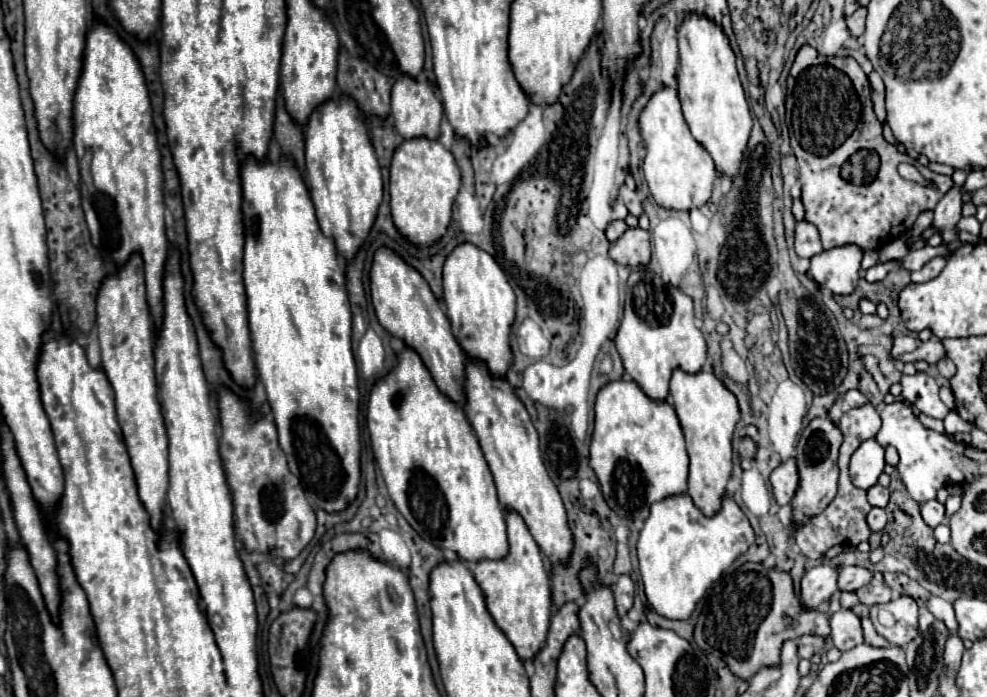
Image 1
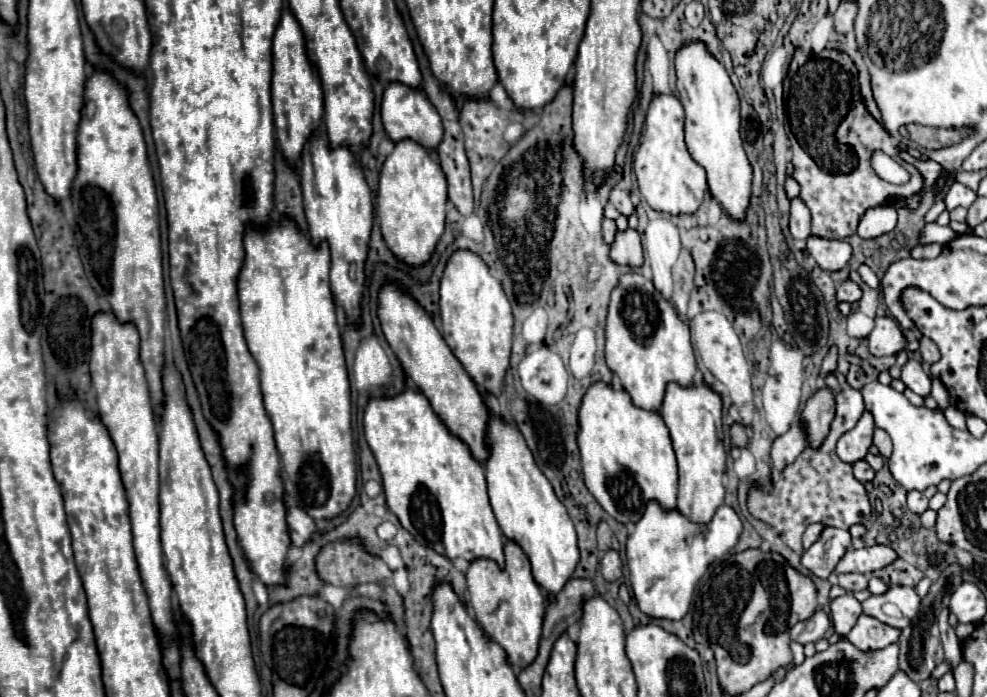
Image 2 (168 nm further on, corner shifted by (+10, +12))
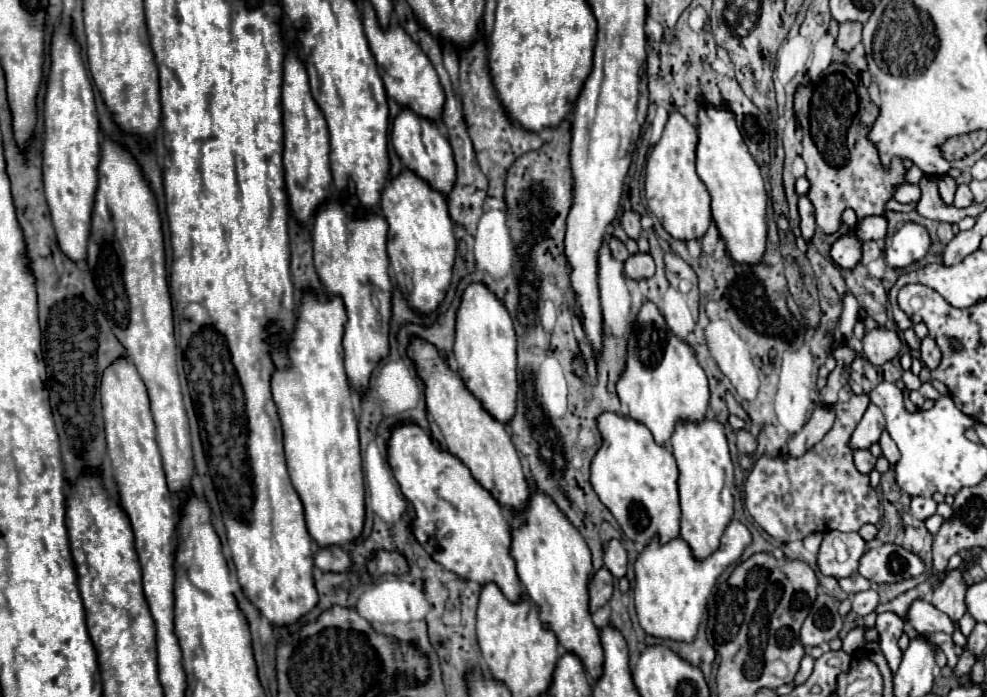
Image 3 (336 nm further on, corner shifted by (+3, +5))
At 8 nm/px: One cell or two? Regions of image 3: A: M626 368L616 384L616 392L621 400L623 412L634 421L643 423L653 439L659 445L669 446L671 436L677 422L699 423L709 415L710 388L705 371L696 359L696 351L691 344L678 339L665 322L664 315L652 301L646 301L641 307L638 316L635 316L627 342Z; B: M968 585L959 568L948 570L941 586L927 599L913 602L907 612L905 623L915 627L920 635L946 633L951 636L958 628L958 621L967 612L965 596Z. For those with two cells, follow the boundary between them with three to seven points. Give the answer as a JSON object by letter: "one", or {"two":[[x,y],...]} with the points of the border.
{"A":"one","B":{"two":[[928,598],[937,609],[944,612],[957,624]]}}

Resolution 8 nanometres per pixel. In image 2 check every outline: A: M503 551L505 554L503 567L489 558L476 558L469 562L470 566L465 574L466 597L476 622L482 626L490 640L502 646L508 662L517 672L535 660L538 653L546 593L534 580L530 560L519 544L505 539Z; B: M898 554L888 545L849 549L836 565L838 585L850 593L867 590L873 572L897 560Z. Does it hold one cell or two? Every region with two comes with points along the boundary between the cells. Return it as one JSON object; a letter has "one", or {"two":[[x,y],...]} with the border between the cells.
{"A":"one","B":{"two":[[839,575],[848,572],[861,572],[869,576]]}}

